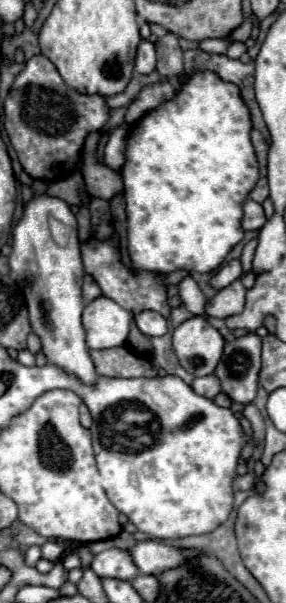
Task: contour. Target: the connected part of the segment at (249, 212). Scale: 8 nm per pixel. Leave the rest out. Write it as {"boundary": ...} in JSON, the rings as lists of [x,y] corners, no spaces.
{"boundary":[[[246,200],[244,202],[244,216],[242,216],[242,228],[244,230],[260,230],[266,222],[266,216],[264,216],[264,210],[258,202],[254,200]]]}

